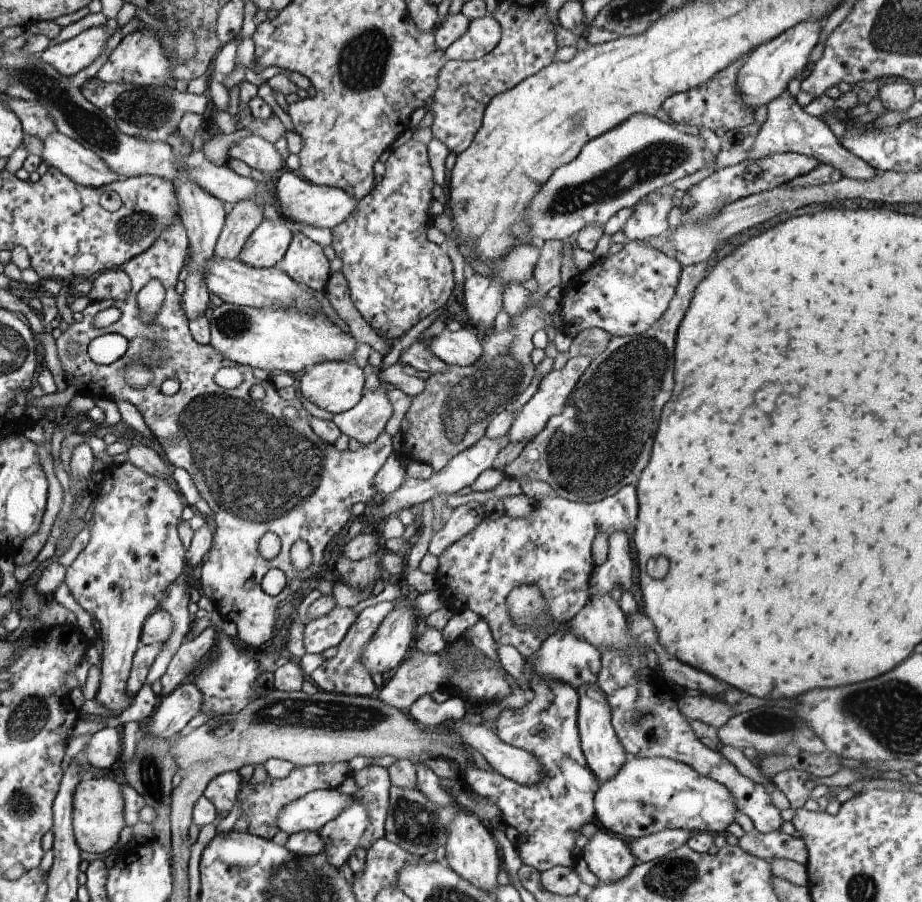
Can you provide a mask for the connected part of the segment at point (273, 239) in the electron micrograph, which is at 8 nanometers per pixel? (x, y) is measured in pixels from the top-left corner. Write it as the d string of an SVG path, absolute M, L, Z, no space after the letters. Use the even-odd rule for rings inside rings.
M282 215L277 221L263 219L237 258L252 268L272 268L284 258L295 231L296 227Z

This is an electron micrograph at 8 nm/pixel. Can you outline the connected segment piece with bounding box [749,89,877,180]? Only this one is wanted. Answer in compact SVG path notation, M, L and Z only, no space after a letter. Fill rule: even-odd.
M786 89L779 97L772 99L767 104L767 118L761 124L762 127L755 138L753 149L749 152L749 158L761 159L774 153L800 153L807 157L814 157L820 163L830 163L839 168L843 176L851 179L868 180L874 178L877 173L866 161L852 154L836 138L828 124L820 117L809 115L798 104L797 97L792 96Z

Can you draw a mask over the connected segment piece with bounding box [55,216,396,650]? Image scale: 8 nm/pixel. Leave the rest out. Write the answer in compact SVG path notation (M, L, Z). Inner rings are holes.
M178 216L178 217L176 217L176 218L175 218L175 221L174 221L174 222L173 222L173 223L172 223L172 224L171 224L171 225L170 225L170 226L169 226L169 227L166 227L166 228L165 228L165 229L164 229L164 230L163 230L163 231L162 231L162 236L160 236L160 238L159 238L159 239L158 239L158 240L157 240L157 241L154 241L154 244L153 244L153 246L152 246L152 247L150 247L150 248L148 248L148 249L146 249L146 250L145 250L145 252L142 252L142 253L140 253L140 254L139 254L139 255L138 255L138 256L136 256L136 257L134 257L134 258L131 258L131 259L130 259L130 260L129 260L129 261L128 261L128 262L125 262L125 264L124 264L124 266L122 266L122 269L123 269L123 271L124 271L124 272L125 272L125 273L126 273L126 274L127 274L127 275L128 275L128 276L129 276L129 277L130 277L130 278L131 278L131 293L130 293L130 294L129 294L129 295L128 295L128 296L127 296L127 297L126 297L126 298L125 298L125 300L124 300L124 301L112 301L112 300L110 300L110 301L91 301L91 303L90 303L90 304L89 304L89 305L88 305L88 306L87 306L87 307L86 307L86 308L85 308L85 309L84 309L84 310L83 310L83 312L82 312L82 316L83 316L83 320L82 320L82 322L80 322L80 323L75 323L75 324L72 324L72 325L71 325L71 326L64 326L64 327L63 327L63 332L62 332L62 334L61 334L61 336L60 336L60 337L59 337L59 338L58 338L58 339L56 339L56 340L55 340L55 341L56 341L56 344L57 344L57 352L58 352L58 356L59 356L59 359L60 359L60 362L61 362L61 364L62 364L62 368L63 368L63 369L64 369L64 370L65 370L65 371L66 371L66 378L67 378L67 384L68 384L68 386L69 386L69 385L70 385L70 384L71 384L71 383L72 383L72 382L74 382L74 380L78 380L78 384L80 384L80 390L81 390L81 392L80 392L80 393L79 393L79 394L84 394L84 395L85 395L85 396L88 396L88 397L90 397L90 396L91 396L91 397L92 397L92 398L93 398L93 399L94 399L94 398L98 398L98 397L112 397L112 398L113 398L113 399L114 399L114 400L115 400L115 398L123 398L123 399L124 399L124 400L128 400L128 402L131 402L131 403L132 403L132 404L134 404L134 406L136 406L136 408L137 408L137 409L138 409L138 410L139 410L139 412L140 412L140 414L142 414L142 416L143 416L143 419L144 419L144 422L145 422L145 423L146 423L146 426L148 426L148 428L150 428L150 430L151 430L151 431L152 431L152 435L153 435L153 436L154 436L154 437L155 437L155 438L156 438L156 440L158 440L158 442L160 442L160 446L162 446L162 448L163 448L163 449L164 449L164 454L166 454L166 458L168 458L168 460L170 460L170 462L172 462L172 464L174 464L174 466L176 466L176 467L180 467L180 468L185 468L185 469L186 469L186 470L187 470L187 471L188 471L188 472L189 472L189 473L190 473L190 476L192 476L192 478L193 478L193 479L194 479L194 482L195 482L195 483L196 483L196 486L197 486L197 487L198 487L198 490L199 490L199 491L200 491L200 494L201 494L201 498L204 498L204 500L206 500L206 502L208 502L208 504L209 504L209 506L210 506L210 508L211 508L211 510L212 510L212 512L214 512L214 518L215 518L215 521L216 521L216 532L214 532L214 534L213 534L213 543L212 543L212 546L211 546L211 547L210 547L210 550L209 550L209 551L208 551L208 558L206 558L206 560L204 560L204 561L202 561L202 570L200 570L200 576L201 576L201 580L200 580L200 582L202 582L202 586L203 586L203 587L204 587L204 594L205 594L205 596L207 596L207 597L208 597L208 598L210 598L210 600L211 600L211 601L212 601L212 602L214 602L214 604L215 604L215 606L216 606L216 610L217 610L217 611L218 611L218 612L219 612L219 613L220 613L220 616L221 616L221 617L222 617L222 618L223 618L223 620L224 620L224 621L232 621L232 622L233 622L233 623L234 623L234 624L235 624L235 625L236 625L236 626L237 626L237 636L238 636L238 638L239 638L239 639L240 639L240 640L242 640L242 642L246 642L246 644L248 644L248 646L252 646L252 647L253 647L253 648L254 648L254 649L256 649L256 650L258 650L258 648L259 648L259 646L262 646L262 644L264 644L264 642L266 642L266 641L267 641L267 640L270 640L270 638L272 638L272 635L273 635L273 634L272 634L272 630L273 630L273 629L274 629L274 628L275 628L275 627L277 627L277 626L278 626L278 623L277 623L277 621L276 621L276 619L277 619L277 616L276 616L276 611L277 611L277 610L278 610L278 605L280 605L280 604L283 604L283 603L284 603L284 602L285 602L285 600L286 600L286 599L287 599L287 598L288 598L288 595L290 595L290 594L291 594L291 593L290 593L290 592L289 592L289 591L287 591L287 590L283 590L283 591L282 591L282 592L281 592L281 593L279 593L279 594L278 594L278 595L276 595L276 596L271 596L271 595L268 595L268 594L267 594L267 593L266 593L266 592L265 592L265 591L264 591L264 590L263 590L263 589L262 589L262 587L261 587L261 586L260 586L260 583L261 583L261 582L262 582L262 577L263 577L263 576L264 576L264 575L265 575L265 574L266 574L266 572L268 572L268 570L272 570L272 568L280 568L280 570L282 570L282 572L284 572L284 574L289 574L289 577L300 577L300 579L301 579L301 580L306 580L306 579L307 579L307 578L310 578L310 576L314 576L314 577L315 577L315 576L316 576L316 575L315 575L315 574L317 574L317 575L318 575L318 574L319 574L319 572L320 572L320 566L322 566L322 557L323 557L323 556L324 556L324 552L326 552L326 546L328 546L328 542L330 542L330 540L331 540L331 538L332 538L332 537L333 537L333 536L336 536L336 534L338 534L338 533L339 533L339 532L340 532L340 530L342 530L342 528L344 528L344 526L346 526L346 522L348 522L348 520L350 520L350 516L351 516L351 515L352 515L352 506L354 506L354 504L356 504L356 502L364 502L364 503L365 503L365 504L367 504L367 502L368 502L368 501L369 501L369 500L372 500L372 498L374 498L374 495L376 495L376 493L377 493L377 494L378 494L378 492L377 492L377 490L376 490L376 489L375 489L375 488L374 488L374 477L375 477L375 476L376 476L376 473L377 473L377 472L378 472L378 471L379 471L379 470L380 470L380 468L382 468L382 465L383 465L383 464L384 464L384 463L385 463L385 462L386 462L386 461L387 461L387 460L388 460L388 458L390 458L390 456L392 456L392 455L393 455L393 454L394 454L394 453L396 453L396 450L395 450L395 449L394 449L394 442L393 442L393 441L392 441L392 436L390 436L390 434L387 434L387 433L385 433L385 432L384 432L384 433L382 433L382 434L381 434L381 435L380 435L380 436L379 436L379 437L378 437L378 440L377 440L377 441L376 441L376 442L373 442L373 443L372 443L372 444L369 444L369 445L362 445L362 446L361 446L361 447L360 447L360 449L359 449L359 450L358 450L358 451L356 451L356 452L351 452L351 451L350 451L350 449L348 449L348 450L347 450L347 451L346 451L346 452L342 452L342 453L341 453L341 452L339 452L339 451L338 451L338 450L337 450L337 449L336 449L336 447L334 447L334 445L331 445L331 444L328 444L328 443L327 443L327 442L324 442L324 441L323 441L323 440L322 440L322 439L321 439L321 438L320 438L320 437L319 437L319 436L318 436L318 435L317 435L317 434L316 434L316 433L315 433L315 432L314 432L314 429L313 429L313 428L312 428L312 427L311 427L311 426L310 426L310 424L309 424L309 419L310 419L310 418L311 418L311 417L312 417L312 416L311 416L311 415L310 415L310 414L309 414L309 413L308 413L308 412L305 412L305 410L304 410L304 409L303 409L303 408L300 408L300 407L299 407L299 406L298 406L298 412L299 412L299 418L298 418L298 419L297 419L297 420L295 420L295 421L293 421L293 420L290 420L290 419L288 419L288 418L287 418L287 417L284 417L284 414L283 414L283 413L282 413L282 410L284 410L284 408L286 408L286 406L288 406L288 405L290 405L290 404L295 404L295 403L296 403L296 402L295 402L295 401L290 401L290 400L289 400L289 401L287 401L287 400L285 400L285 399L282 399L282 398L281 398L281 397L280 397L280 396L279 396L279 395L278 395L278 393L277 393L277 389L276 389L276 388L275 388L275 387L274 387L274 386L273 386L273 385L272 385L272 383L271 383L271 382L270 382L270 380L267 380L267 381L261 381L261 380L260 380L260 379L257 379L257 378L255 378L255 377L254 377L254 374L253 374L253 373L252 373L252 372L253 372L253 368L252 368L252 367L249 367L249 366L248 366L248 365L241 365L241 364L238 364L238 363L236 363L236 364L234 364L234 365L233 365L233 364L232 364L232 362L228 362L228 360L226 360L226 359L225 359L225 358L224 358L224 357L223 357L223 356L222 356L222 355L221 355L221 354L220 354L220 353L219 353L219 352L218 352L218 351L217 351L217 350L216 350L216 349L215 349L215 348L214 348L214 347L212 347L212 346L210 346L210 344L208 344L208 345L201 345L201 344L198 344L198 343L197 343L197 341L196 341L196 340L195 340L195 339L194 339L194 338L193 338L193 335L192 335L192 332L191 332L191 331L190 331L190 330L189 330L189 321L190 321L190 320L189 320L189 319L188 319L188 315L187 315L187 314L186 314L186 313L185 313L185 309L184 309L184 307L183 307L183 306L182 306L182 303L181 303L181 296L180 296L180 295L178 295L178 294L177 294L177 293L176 293L176 289L175 289L175 286L176 286L176 284L178 284L178 281L179 281L179 280L178 280L178 274L180 274L180 271L181 271L181 270L182 270L182 269L183 269L183 267L184 267L184 266L185 266L185 264L186 264L186 262L187 262L187 260L188 260L188 256L189 256L189 254L190 254L190 242L189 242L189 238L188 238L188 235L187 235L187 230L186 230L186 227L185 227L185 226L184 226L184 225L183 225L183 224L182 224L182 221L181 221L181 219L180 219L180 218L179 218L179 216ZM152 279L155 279L155 280L159 280L159 281L160 281L160 282L161 282L161 283L162 283L162 284L163 284L163 285L164 285L164 288L165 288L165 299L164 299L164 302L163 302L163 305L162 305L162 306L161 306L161 309L160 309L160 312L159 312L159 313L158 313L158 314L157 314L157 315L156 315L156 316L155 316L155 318L154 318L154 320L153 320L153 321L149 321L149 322L144 322L144 320L143 320L143 319L142 319L142 318L141 318L141 315L140 315L140 314L139 314L139 308L138 308L138 305L137 305L137 294L138 294L138 293L139 293L139 291L140 291L140 290L141 290L141 289L142 289L142 288L143 288L143 287L144 287L144 286L146 286L146 284L148 284L148 282L150 282L150 281L151 281L151 280L152 280ZM112 307L114 307L114 308L117 308L117 309L118 309L118 310L119 310L119 311L120 311L120 312L121 312L121 317L120 317L120 320L117 320L117 321L116 321L116 322L115 322L115 323L112 323L112 324L111 324L111 325L110 325L110 326L107 326L107 327L106 327L106 328L104 328L104 330L102 330L102 329L97 329L97 326L96 326L96 325L95 325L95 324L94 324L94 319L95 319L95 316L96 316L96 315L97 315L97 314L98 314L98 313L99 313L99 312L102 312L102 311L103 311L103 310L106 310L106 309L109 309L109 308L112 308ZM108 332L120 332L120 334L122 334L122 336L123 336L123 337L124 337L124 338L126 338L126 340L127 340L127 341L128 341L128 348L127 348L127 349L126 349L126 352L125 352L125 353L124 353L124 356L122 356L122 358L119 358L119 359L118 359L118 360L115 360L115 361L114 361L114 362L113 362L113 363L112 363L112 364L109 364L109 365L99 365L99 364L96 364L96 363L95 363L95 362L92 362L92 360L90 360L90 357L89 357L89 356L88 356L88 353L87 353L87 346L88 346L88 345L89 345L89 344L90 344L90 342L92 342L92 340L94 340L94 338L96 338L96 337L97 337L97 336L100 336L100 335L101 335L101 334L104 334L104 333L106 333L106 334L108 334ZM71 341L72 341L72 342L77 342L77 343L79 343L79 344L80 344L80 345L81 345L81 347L80 347L80 350L79 350L79 355L78 355L78 356L77 356L77 357L73 357L73 356L72 356L72 355L70 355L70 353L68 353L68 345L69 345L69 343L70 343L70 342L71 342ZM134 362L136 362L136 363L144 363L144 364L145 364L145 365L146 365L146 364L148 364L148 365L152 365L152 366L153 366L153 368L152 368L152 372L153 372L153 379L152 379L152 382L151 382L151 383L150 383L150 384L149 384L149 385L148 385L148 386L147 386L147 387L144 387L144 388L143 388L143 389L136 389L136 388L134 388L134 387L133 387L133 386L132 386L132 385L129 385L129 384L128 384L128 383L127 383L127 382L126 382L126 379L125 379L125 372L124 372L124 369L125 369L125 366L128 366L128 365L129 365L129 364L130 364L130 363L134 363ZM230 365L233 365L233 367L236 367L236 368L238 368L238 370L240 370L240 372L241 372L241 373L242 373L242 374L243 374L243 381L242 381L242 382L241 382L241 383L240 383L240 384L239 384L239 385L238 385L238 386L236 386L236 388L233 388L233 389L228 389L228 390L226 390L226 389L225 389L225 388L222 388L222 387L221 387L221 386L218 386L218 385L217 385L217 384L216 384L216 383L215 383L215 382L214 382L214 379L213 379L213 378L214 378L214 375L215 375L215 374L216 374L216 371L217 371L217 370L218 370L218 369L221 369L221 368L222 368L222 367L226 367L226 366L230 366ZM169 378L171 378L171 379L172 379L172 380L178 380L178 382L179 382L179 385L180 385L180 387L179 387L179 390L178 390L178 391L177 391L177 392L176 392L176 393L175 393L175 394L173 394L173 395L172 395L172 396L167 396L167 395L166 395L166 394L163 394L163 393L162 393L162 392L161 392L161 391L160 391L160 385L161 385L161 384L162 384L162 382L164 382L164 380L168 380L168 379L169 379ZM256 384L260 384L260 386L262 386L262 387L263 387L263 388L264 388L264 390L265 390L265 392L266 392L266 396L264 396L264 398L262 398L262 400L254 400L254 398L252 398L252 396L250 396L250 388L252 388L252 386L256 386ZM267 532L273 532L273 533L274 533L274 534L277 534L277 535L278 535L278 538L279 538L279 539L280 539L280 540L281 540L281 551L280 551L280 552L279 552L279 553L278 553L278 556L276 556L276 558L273 558L273 559L272 559L272 560L266 560L266 559L265 559L265 558L264 558L264 557L262 557L262 556L261 556L261 554L260 554L260 551L259 551L259 544L260 544L260 539L261 539L261 538L262 538L262 537L263 537L263 536L264 536L264 534L266 534L266 533L267 533ZM297 540L301 540L301 541L304 541L304 542L307 542L307 543L308 543L308 544L309 544L309 549L310 549L310 550L311 550L311 559L312 559L312 562L311 562L311 563L310 563L310 566L308 566L308 568L307 568L307 569L304 569L304 570L298 570L298 569L295 569L295 568L294 568L294 567L291 567L291 566L292 566L292 564L289 564L289 562L290 562L290 560L291 560L291 552L290 552L290 549L291 549L291 548L292 548L292 546L294 546L294 543L295 543L295 542L296 542L296 541L297 541Z

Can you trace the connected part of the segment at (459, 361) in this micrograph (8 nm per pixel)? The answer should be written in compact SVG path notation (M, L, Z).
M468 324L457 331L445 328L436 337L422 342L442 361L459 367L474 364L483 353L480 334Z

